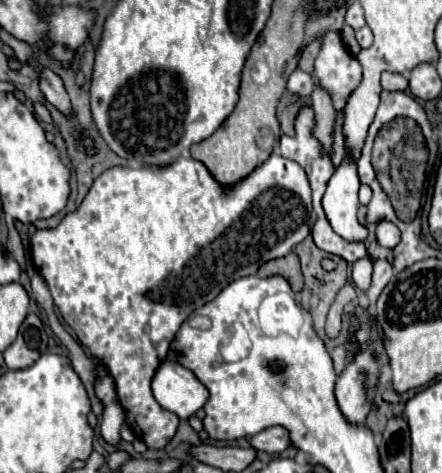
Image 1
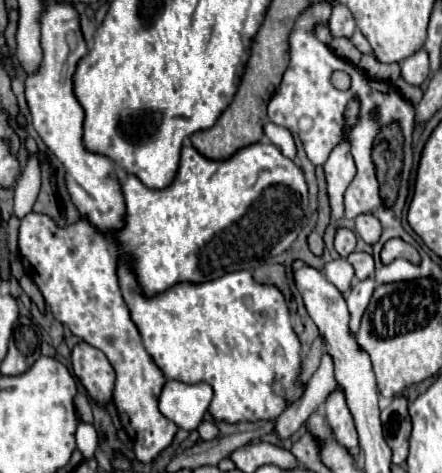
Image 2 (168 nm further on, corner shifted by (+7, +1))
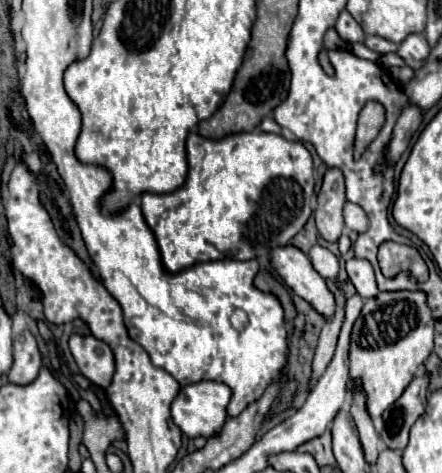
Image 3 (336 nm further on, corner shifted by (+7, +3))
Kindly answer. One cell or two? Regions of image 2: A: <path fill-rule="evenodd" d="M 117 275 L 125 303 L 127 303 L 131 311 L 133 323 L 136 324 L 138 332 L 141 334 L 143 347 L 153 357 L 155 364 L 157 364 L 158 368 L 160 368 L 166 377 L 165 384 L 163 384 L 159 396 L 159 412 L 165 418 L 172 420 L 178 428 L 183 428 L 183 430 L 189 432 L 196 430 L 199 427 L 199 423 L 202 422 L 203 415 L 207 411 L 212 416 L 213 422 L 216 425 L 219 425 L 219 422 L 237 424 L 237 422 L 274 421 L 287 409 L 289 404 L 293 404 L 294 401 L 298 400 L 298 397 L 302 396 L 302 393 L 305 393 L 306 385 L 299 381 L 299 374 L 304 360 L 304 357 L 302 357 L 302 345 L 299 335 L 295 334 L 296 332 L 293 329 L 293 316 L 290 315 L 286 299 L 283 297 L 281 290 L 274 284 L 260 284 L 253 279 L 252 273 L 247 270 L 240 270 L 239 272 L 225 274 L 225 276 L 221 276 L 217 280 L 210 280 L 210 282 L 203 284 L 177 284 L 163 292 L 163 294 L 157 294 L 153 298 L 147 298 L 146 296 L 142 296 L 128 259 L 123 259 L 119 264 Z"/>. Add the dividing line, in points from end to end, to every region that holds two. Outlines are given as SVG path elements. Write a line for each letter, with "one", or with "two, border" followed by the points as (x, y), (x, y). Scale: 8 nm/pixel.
A: two, border (166, 379), (204, 381), (212, 389), (208, 410)

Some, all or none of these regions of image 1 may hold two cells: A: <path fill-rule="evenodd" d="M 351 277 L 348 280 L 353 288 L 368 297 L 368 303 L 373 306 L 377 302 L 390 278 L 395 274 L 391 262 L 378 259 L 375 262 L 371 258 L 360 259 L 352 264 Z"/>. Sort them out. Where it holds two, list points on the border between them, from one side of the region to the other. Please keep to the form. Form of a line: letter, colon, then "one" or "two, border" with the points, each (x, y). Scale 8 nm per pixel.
A: two, border (373, 261), (370, 284), (363, 294)

